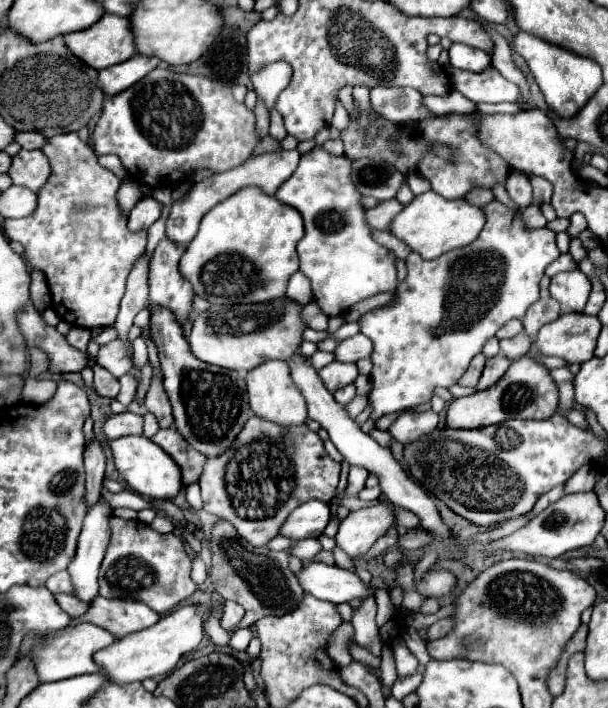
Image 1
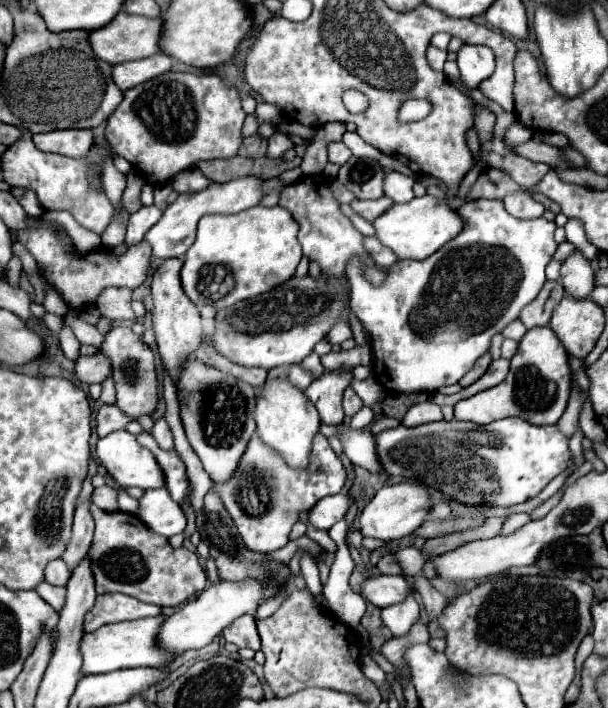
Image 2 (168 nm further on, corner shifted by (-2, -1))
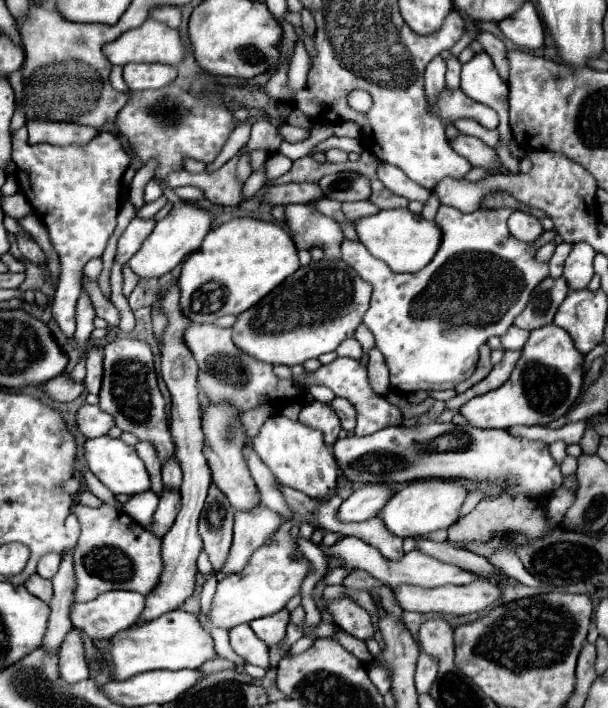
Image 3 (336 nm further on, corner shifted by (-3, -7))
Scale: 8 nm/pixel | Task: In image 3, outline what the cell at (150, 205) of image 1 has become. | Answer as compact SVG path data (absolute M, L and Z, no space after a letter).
M134 218L128 228L124 230L124 234L118 240L118 248L116 248L116 256L114 262L118 264L126 264L130 260L132 254L138 252L138 248L142 246L142 242L146 240L146 236L154 230L154 220L140 220Z

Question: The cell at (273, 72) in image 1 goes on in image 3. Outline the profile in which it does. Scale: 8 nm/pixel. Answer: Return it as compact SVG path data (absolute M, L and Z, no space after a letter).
M264 150L250 152L250 168L252 168L252 172L258 172L260 168L264 168L266 156L268 156L268 152L264 152Z

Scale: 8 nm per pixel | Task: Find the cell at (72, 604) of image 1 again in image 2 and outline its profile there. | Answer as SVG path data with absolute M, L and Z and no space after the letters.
M41 582L37 586L37 592L41 594L41 598L45 602L49 602L53 606L53 610L61 610L65 606L65 596L67 596L67 590L65 588L59 588L59 586L51 586L47 582Z

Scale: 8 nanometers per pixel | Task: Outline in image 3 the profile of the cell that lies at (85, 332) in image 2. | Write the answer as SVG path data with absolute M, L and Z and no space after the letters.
M90 348L88 358L86 358L86 390L92 394L100 392L102 384L102 354L98 348Z

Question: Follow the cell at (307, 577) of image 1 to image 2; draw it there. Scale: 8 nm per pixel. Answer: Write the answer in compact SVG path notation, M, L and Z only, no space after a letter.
M371 576L361 584L359 594L373 606L385 608L403 600L403 594L407 594L407 584L403 576Z

